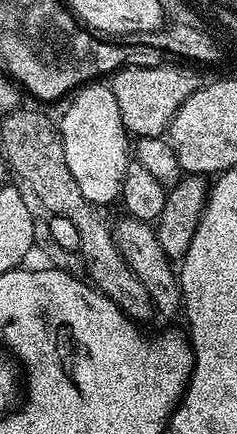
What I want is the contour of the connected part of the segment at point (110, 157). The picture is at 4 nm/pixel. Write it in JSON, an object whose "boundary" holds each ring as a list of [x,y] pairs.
{"boundary":[[[105,81],[87,83],[68,103],[69,108],[59,118],[67,169],[71,169],[71,177],[79,181],[79,190],[86,201],[94,205],[116,204],[121,197],[125,169],[131,162],[131,139],[123,125],[123,117],[119,117],[112,86]]]}

